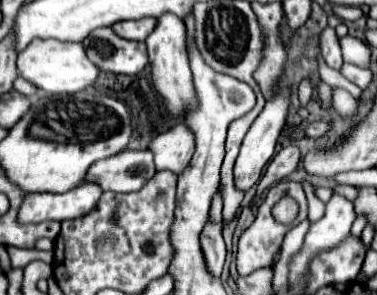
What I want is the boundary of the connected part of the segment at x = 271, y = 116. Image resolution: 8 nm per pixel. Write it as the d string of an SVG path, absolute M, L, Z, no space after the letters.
M280 90L276 94L274 100L266 102L262 114L254 120L254 124L250 126L244 142L242 142L242 148L240 148L240 154L236 158L236 164L234 164L234 184L238 190L242 192L248 192L258 180L260 180L260 174L262 174L262 168L270 162L272 154L274 154L274 148L276 148L276 142L278 142L278 136L280 136L280 130L286 122L286 114L288 114L288 94L284 90Z

